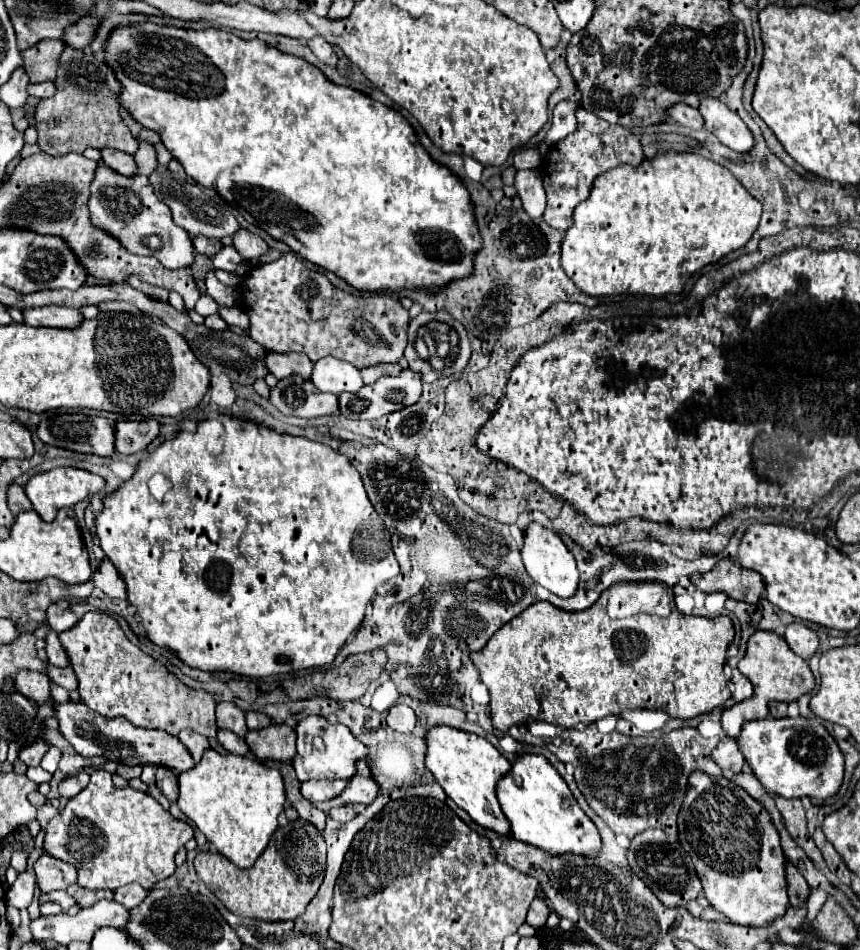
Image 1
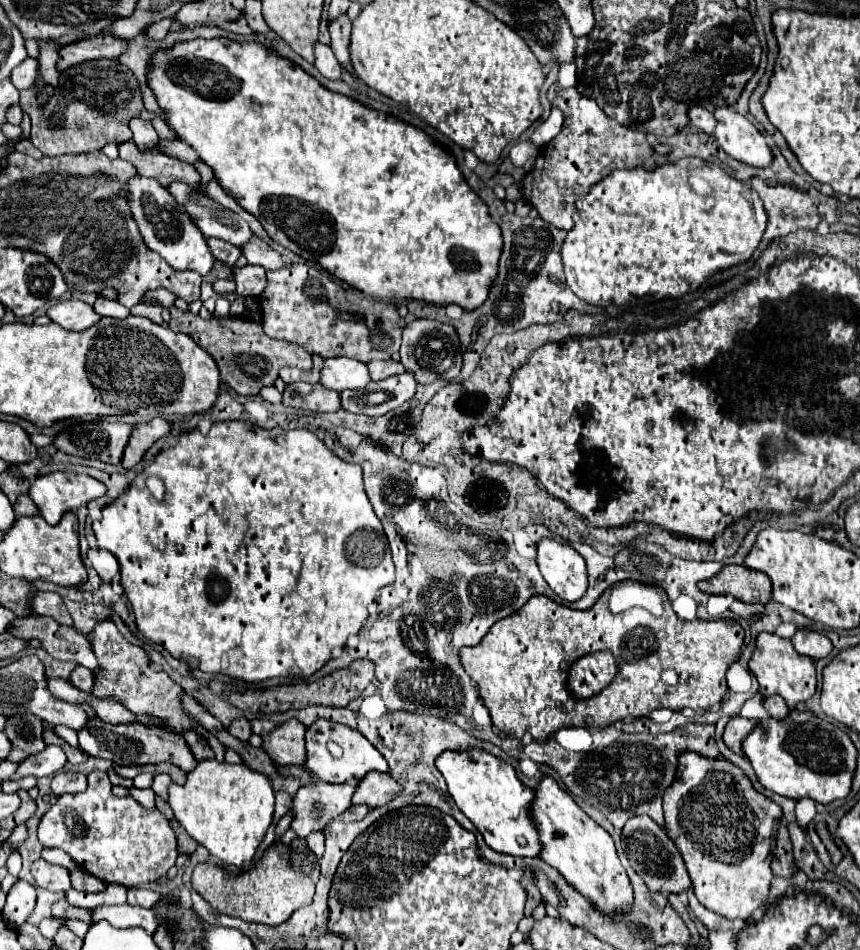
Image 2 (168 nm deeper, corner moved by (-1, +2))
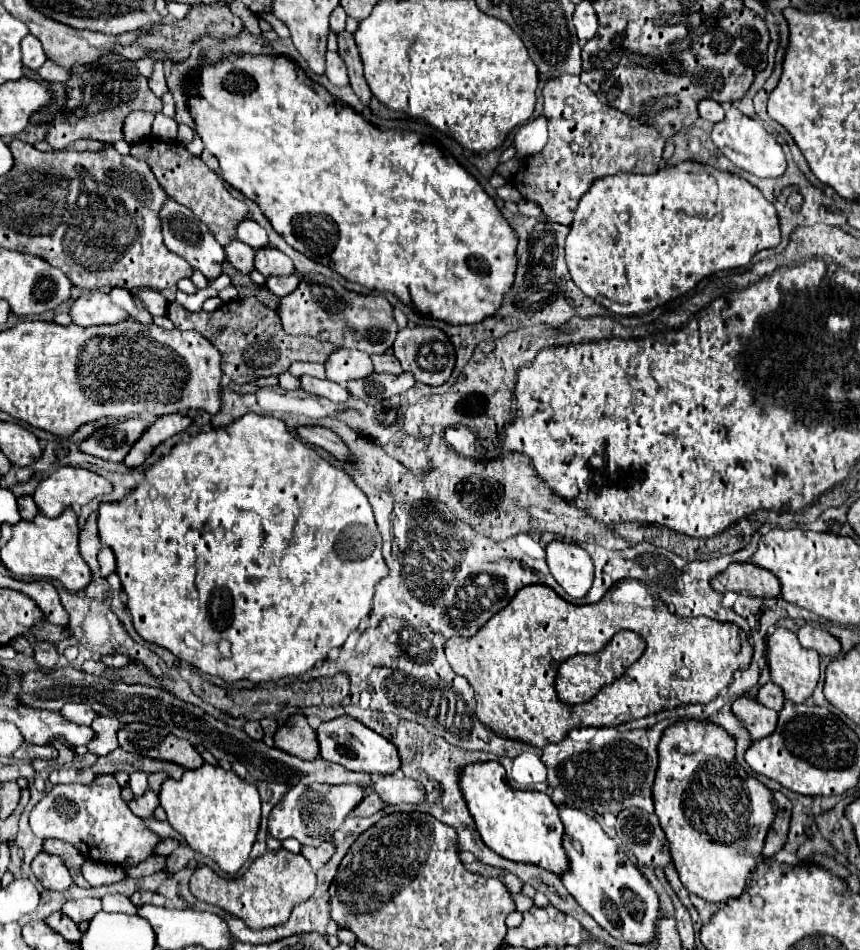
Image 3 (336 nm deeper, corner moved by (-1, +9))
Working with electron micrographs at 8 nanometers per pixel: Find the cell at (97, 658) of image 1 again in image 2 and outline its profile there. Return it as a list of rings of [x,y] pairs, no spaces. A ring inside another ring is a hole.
[[[104,617],[102,621],[96,623],[94,631],[88,635],[88,643],[90,643],[90,647],[98,659],[98,669],[92,671],[94,673],[94,687],[92,687],[94,697],[116,699],[130,713],[156,717],[156,719],[164,721],[166,725],[170,725],[176,733],[180,733],[180,731],[184,733],[186,729],[194,727],[194,731],[204,735],[208,745],[214,749],[215,759],[224,761],[226,747],[198,719],[194,719],[192,715],[188,715],[184,711],[184,707],[182,707],[184,689],[178,683],[174,683],[168,673],[150,669],[150,655],[142,647],[128,643],[110,617]]]

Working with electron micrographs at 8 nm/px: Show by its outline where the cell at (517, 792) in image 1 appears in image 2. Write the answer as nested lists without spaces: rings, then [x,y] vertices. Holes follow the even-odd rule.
[[[546,775],[542,777],[536,787],[534,787],[534,799],[532,799],[532,805],[530,805],[530,817],[532,817],[532,823],[538,831],[538,837],[540,837],[540,845],[542,845],[542,851],[540,851],[540,859],[546,861],[550,867],[554,867],[556,871],[560,871],[560,875],[570,881],[570,885],[574,885],[582,895],[590,897],[590,901],[606,915],[616,915],[616,913],[624,913],[630,909],[630,903],[632,903],[632,887],[630,887],[630,881],[628,881],[628,875],[616,855],[616,847],[614,847],[614,841],[610,837],[610,833],[606,829],[602,829],[594,819],[590,819],[576,803],[574,799],[568,795],[568,791],[564,791],[556,781],[554,777]]]

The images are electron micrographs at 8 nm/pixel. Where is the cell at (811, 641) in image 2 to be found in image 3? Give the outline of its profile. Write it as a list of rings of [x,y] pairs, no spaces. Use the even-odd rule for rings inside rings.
[[[802,626],[798,630],[798,640],[804,648],[816,650],[820,656],[838,656],[840,654],[840,642],[832,634],[814,628],[814,626]]]

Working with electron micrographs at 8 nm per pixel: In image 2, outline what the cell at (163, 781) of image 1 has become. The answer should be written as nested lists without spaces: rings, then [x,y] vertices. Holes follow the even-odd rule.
[[[156,775],[154,783],[152,783],[152,789],[154,789],[156,795],[160,795],[166,801],[168,799],[168,787],[170,787],[170,783],[172,783],[170,775]]]

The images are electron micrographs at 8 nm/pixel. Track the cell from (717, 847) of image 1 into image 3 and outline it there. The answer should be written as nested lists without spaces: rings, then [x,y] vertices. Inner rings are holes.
[[[696,718],[672,724],[664,730],[656,750],[658,770],[652,786],[654,814],[666,834],[670,858],[680,874],[680,882],[690,894],[708,902],[724,904],[726,900],[740,896],[756,866],[752,856],[762,852],[770,820],[774,820],[774,796],[770,796],[770,790],[736,762],[736,740],[720,724],[706,724]]]

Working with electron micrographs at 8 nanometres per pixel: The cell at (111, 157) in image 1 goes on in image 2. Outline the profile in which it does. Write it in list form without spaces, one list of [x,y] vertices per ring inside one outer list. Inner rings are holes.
[[[126,141],[126,143],[118,145],[118,155],[124,161],[132,163],[136,167],[138,175],[152,177],[158,183],[162,183],[164,187],[168,187],[172,181],[184,181],[184,183],[192,185],[194,189],[198,189],[200,175],[196,173],[196,169],[190,163],[184,163],[180,159],[160,153],[158,149],[140,151],[138,147],[134,147],[134,141]]]

